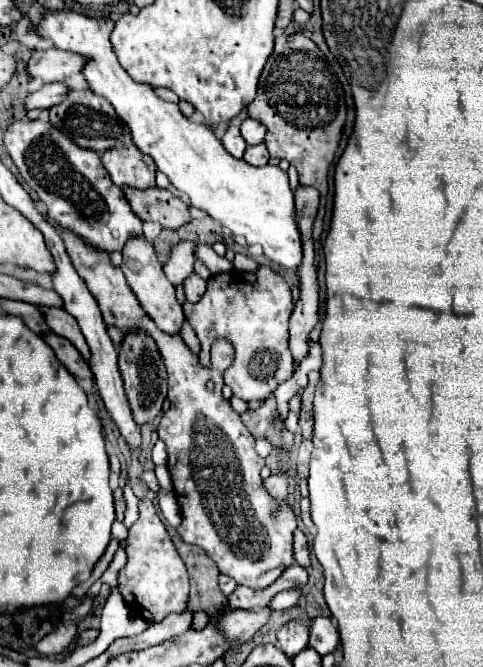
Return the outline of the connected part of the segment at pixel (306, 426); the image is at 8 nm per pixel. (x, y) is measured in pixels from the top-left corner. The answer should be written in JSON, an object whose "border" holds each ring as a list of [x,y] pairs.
{"border":[[[310,372],[310,382],[306,386],[306,390],[302,392],[302,408],[300,408],[300,428],[302,428],[302,436],[306,440],[312,440],[312,424],[314,424],[314,418],[312,418],[312,398],[314,398],[314,386],[320,378],[318,372]]]}

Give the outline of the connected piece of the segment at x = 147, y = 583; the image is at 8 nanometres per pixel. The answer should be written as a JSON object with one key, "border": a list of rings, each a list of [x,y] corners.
{"border":[[[140,500],[140,518],[132,524],[128,534],[128,562],[118,572],[118,592],[130,608],[132,616],[148,622],[162,622],[168,614],[182,614],[188,608],[188,574],[180,560],[152,500]]]}

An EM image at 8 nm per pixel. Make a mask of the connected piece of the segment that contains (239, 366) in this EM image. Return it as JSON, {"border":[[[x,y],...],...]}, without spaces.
{"border":[[[260,266],[256,272],[226,272],[226,274],[216,274],[210,276],[208,280],[208,290],[202,296],[200,302],[190,304],[186,302],[184,306],[186,320],[192,324],[200,346],[202,346],[202,362],[208,364],[208,352],[210,346],[216,338],[224,338],[232,342],[234,346],[234,362],[232,366],[224,372],[224,382],[232,388],[232,394],[250,402],[250,400],[264,400],[270,392],[274,392],[282,382],[286,382],[292,372],[294,372],[294,358],[288,346],[288,320],[294,310],[290,286],[282,276],[272,272],[268,266]]]}

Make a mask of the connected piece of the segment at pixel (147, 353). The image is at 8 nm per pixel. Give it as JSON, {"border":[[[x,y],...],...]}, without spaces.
{"border":[[[128,332],[124,334],[124,342],[120,346],[120,356],[118,356],[118,368],[124,380],[124,390],[128,394],[128,402],[132,406],[132,418],[138,426],[152,422],[160,410],[162,402],[166,398],[166,368],[160,360],[160,354],[156,350],[156,344],[152,338],[144,332]]]}

